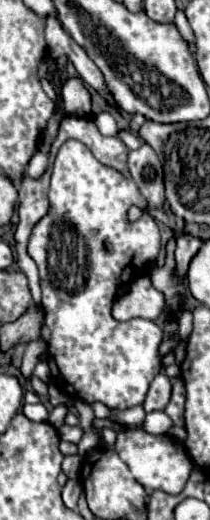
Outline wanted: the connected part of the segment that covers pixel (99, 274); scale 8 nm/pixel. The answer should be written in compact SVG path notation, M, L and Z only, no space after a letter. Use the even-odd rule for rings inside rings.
M65 141L53 163L51 187L49 187L49 213L35 225L29 237L29 257L39 267L45 325L51 331L47 364L53 383L67 395L85 403L101 401L109 409L129 409L143 405L151 373L151 321L129 319L115 321L111 317L111 305L119 283L127 283L145 271L145 263L153 261L161 247L157 223L147 213L147 201L139 193L137 185L123 173L101 165L93 153L81 141ZM137 205L143 209L139 221L127 221L127 209Z

